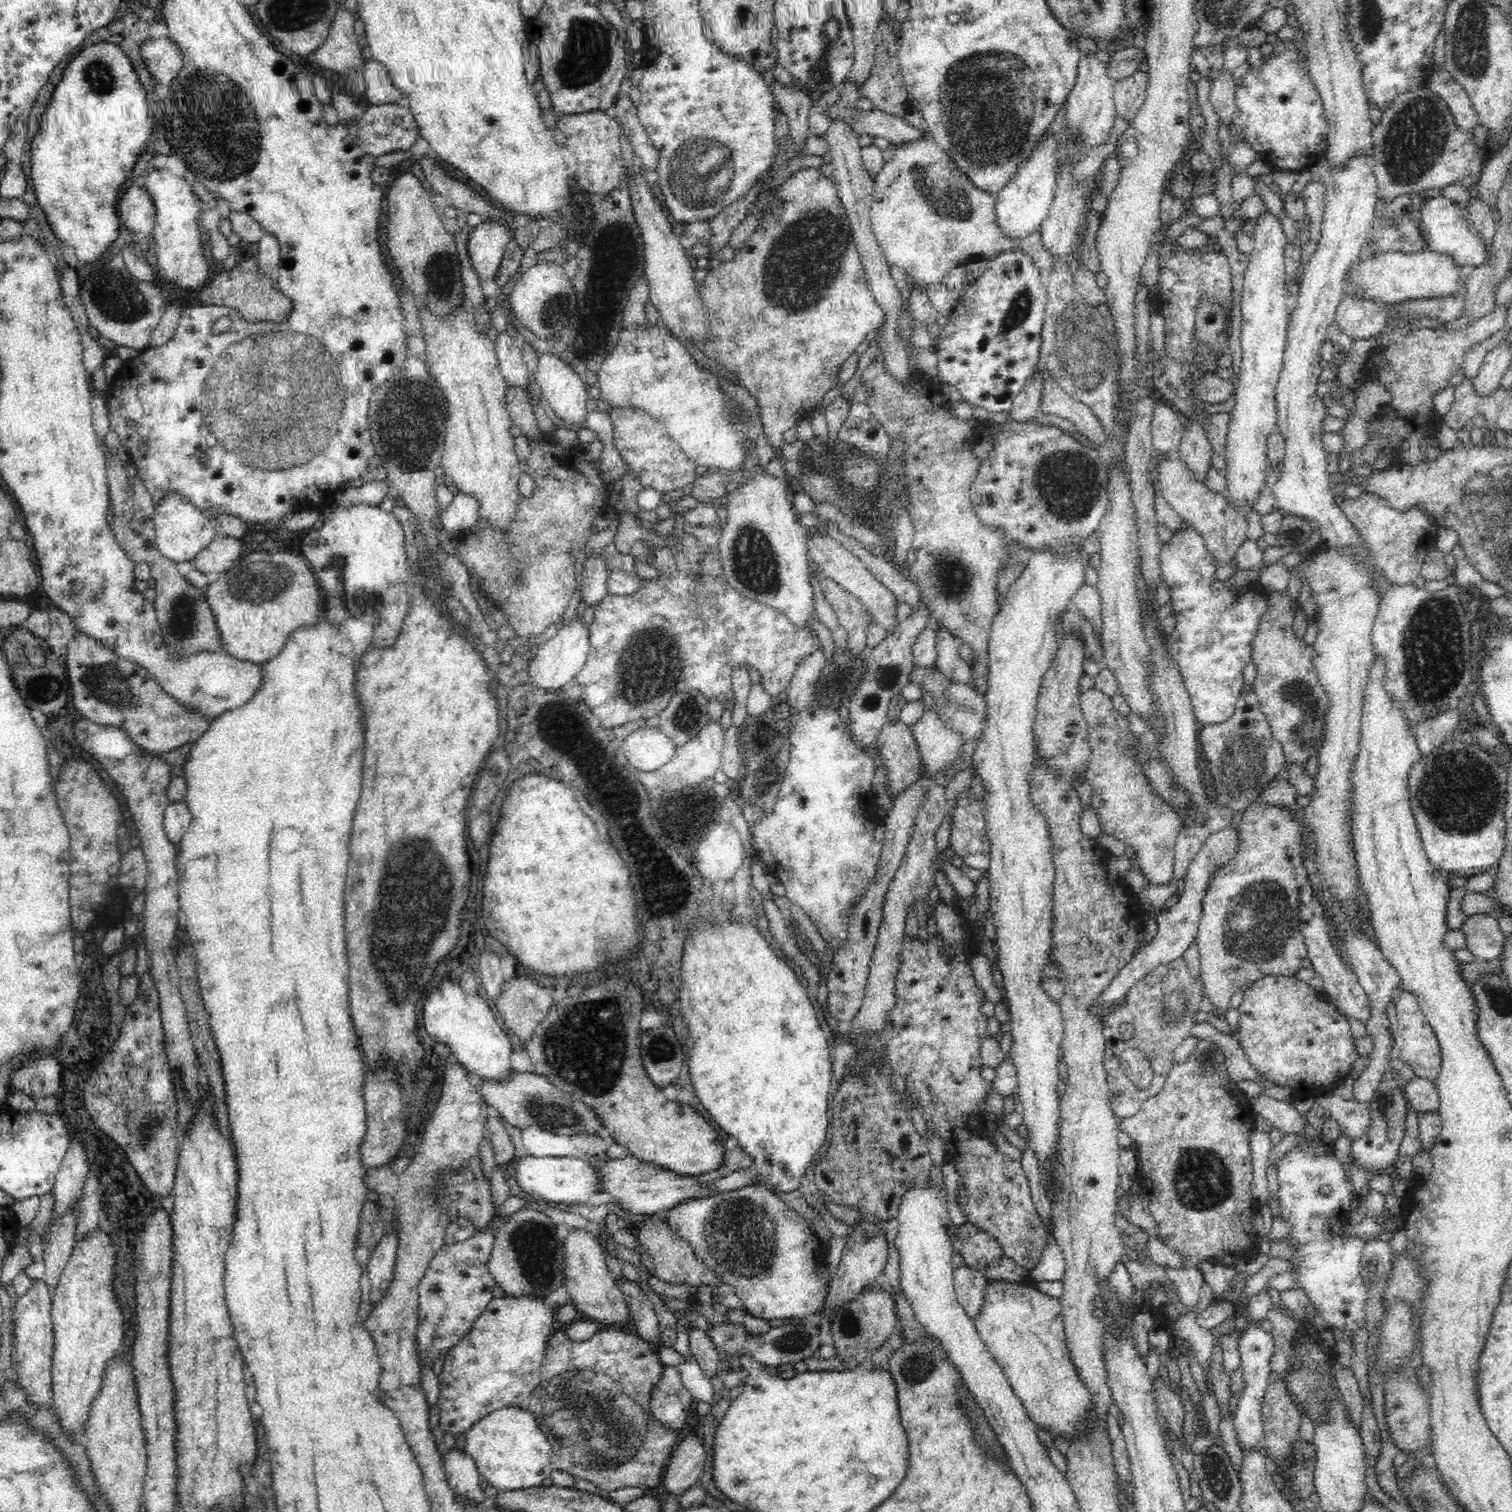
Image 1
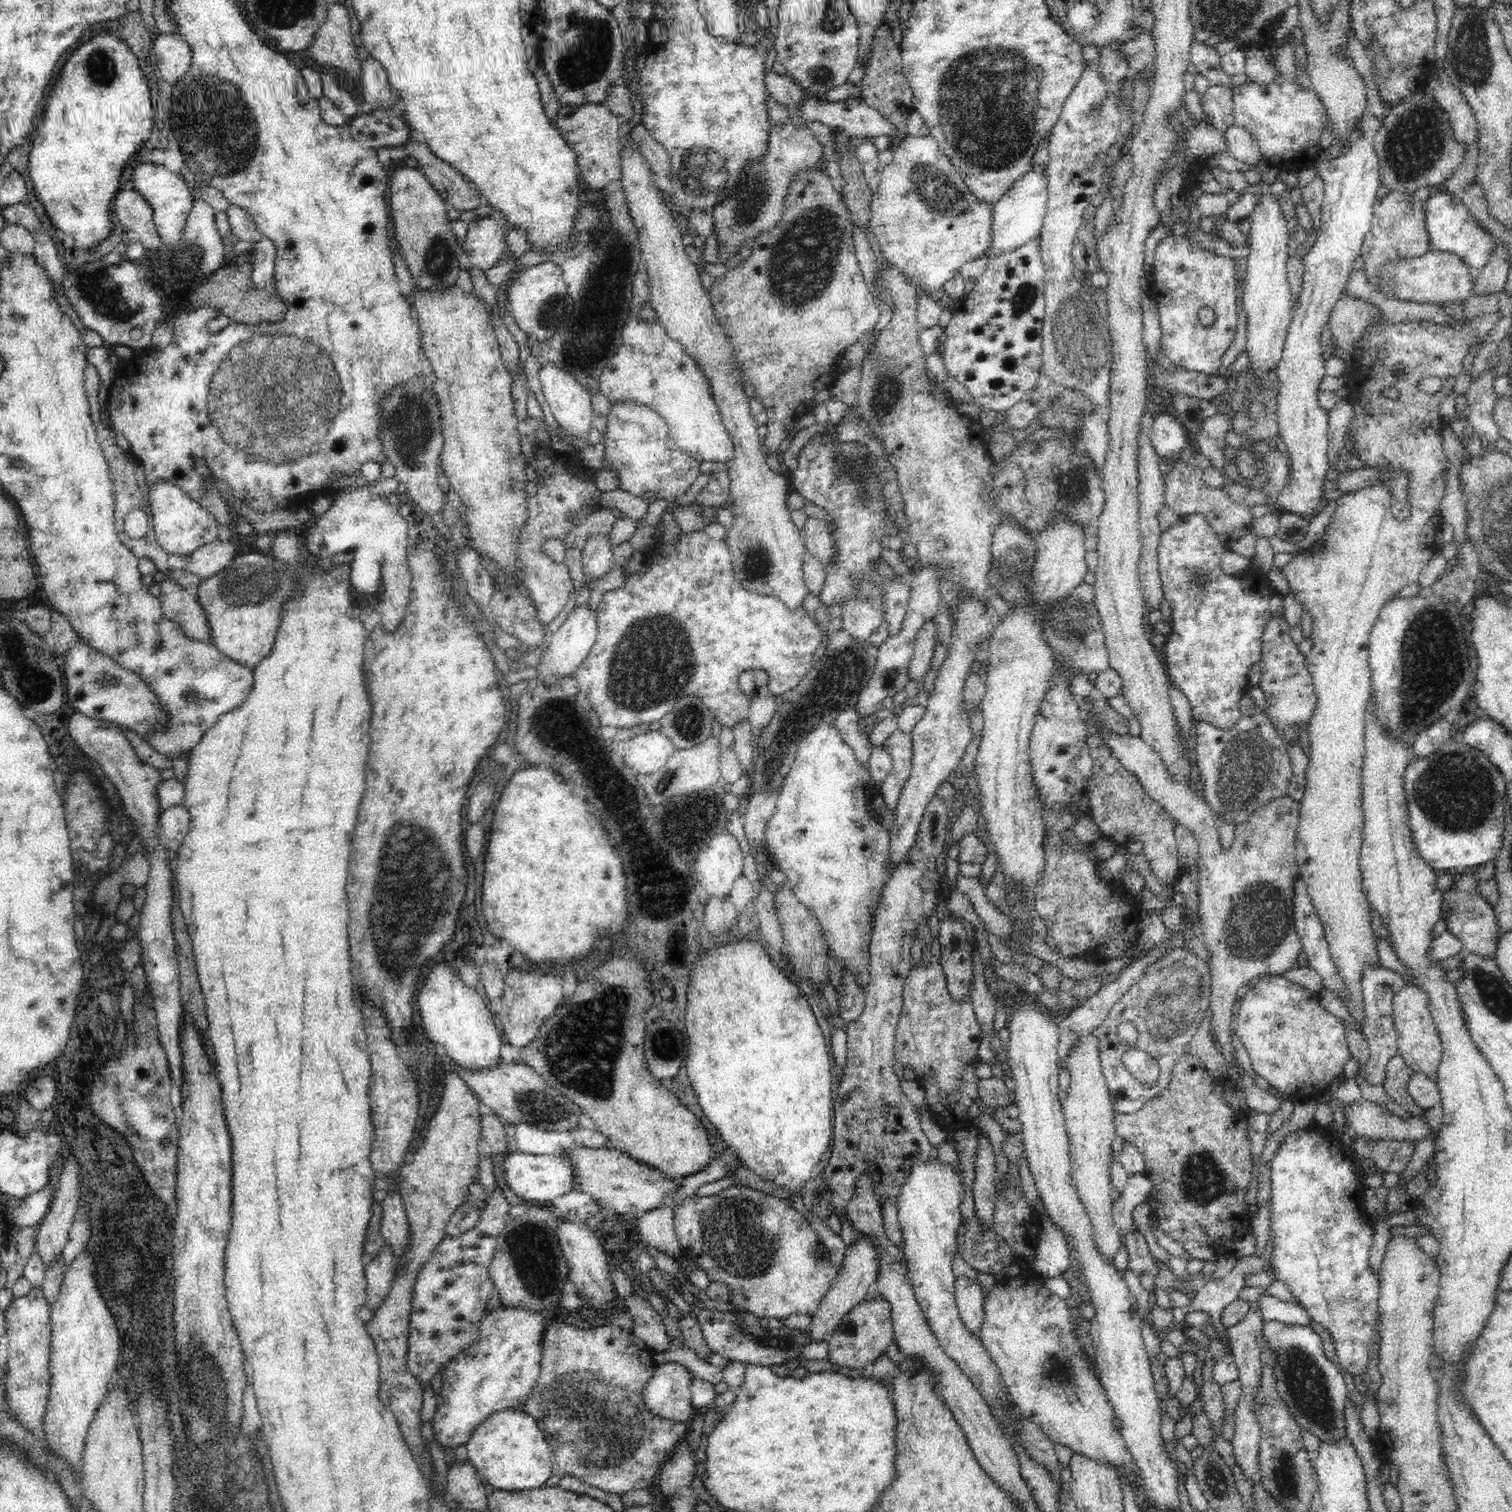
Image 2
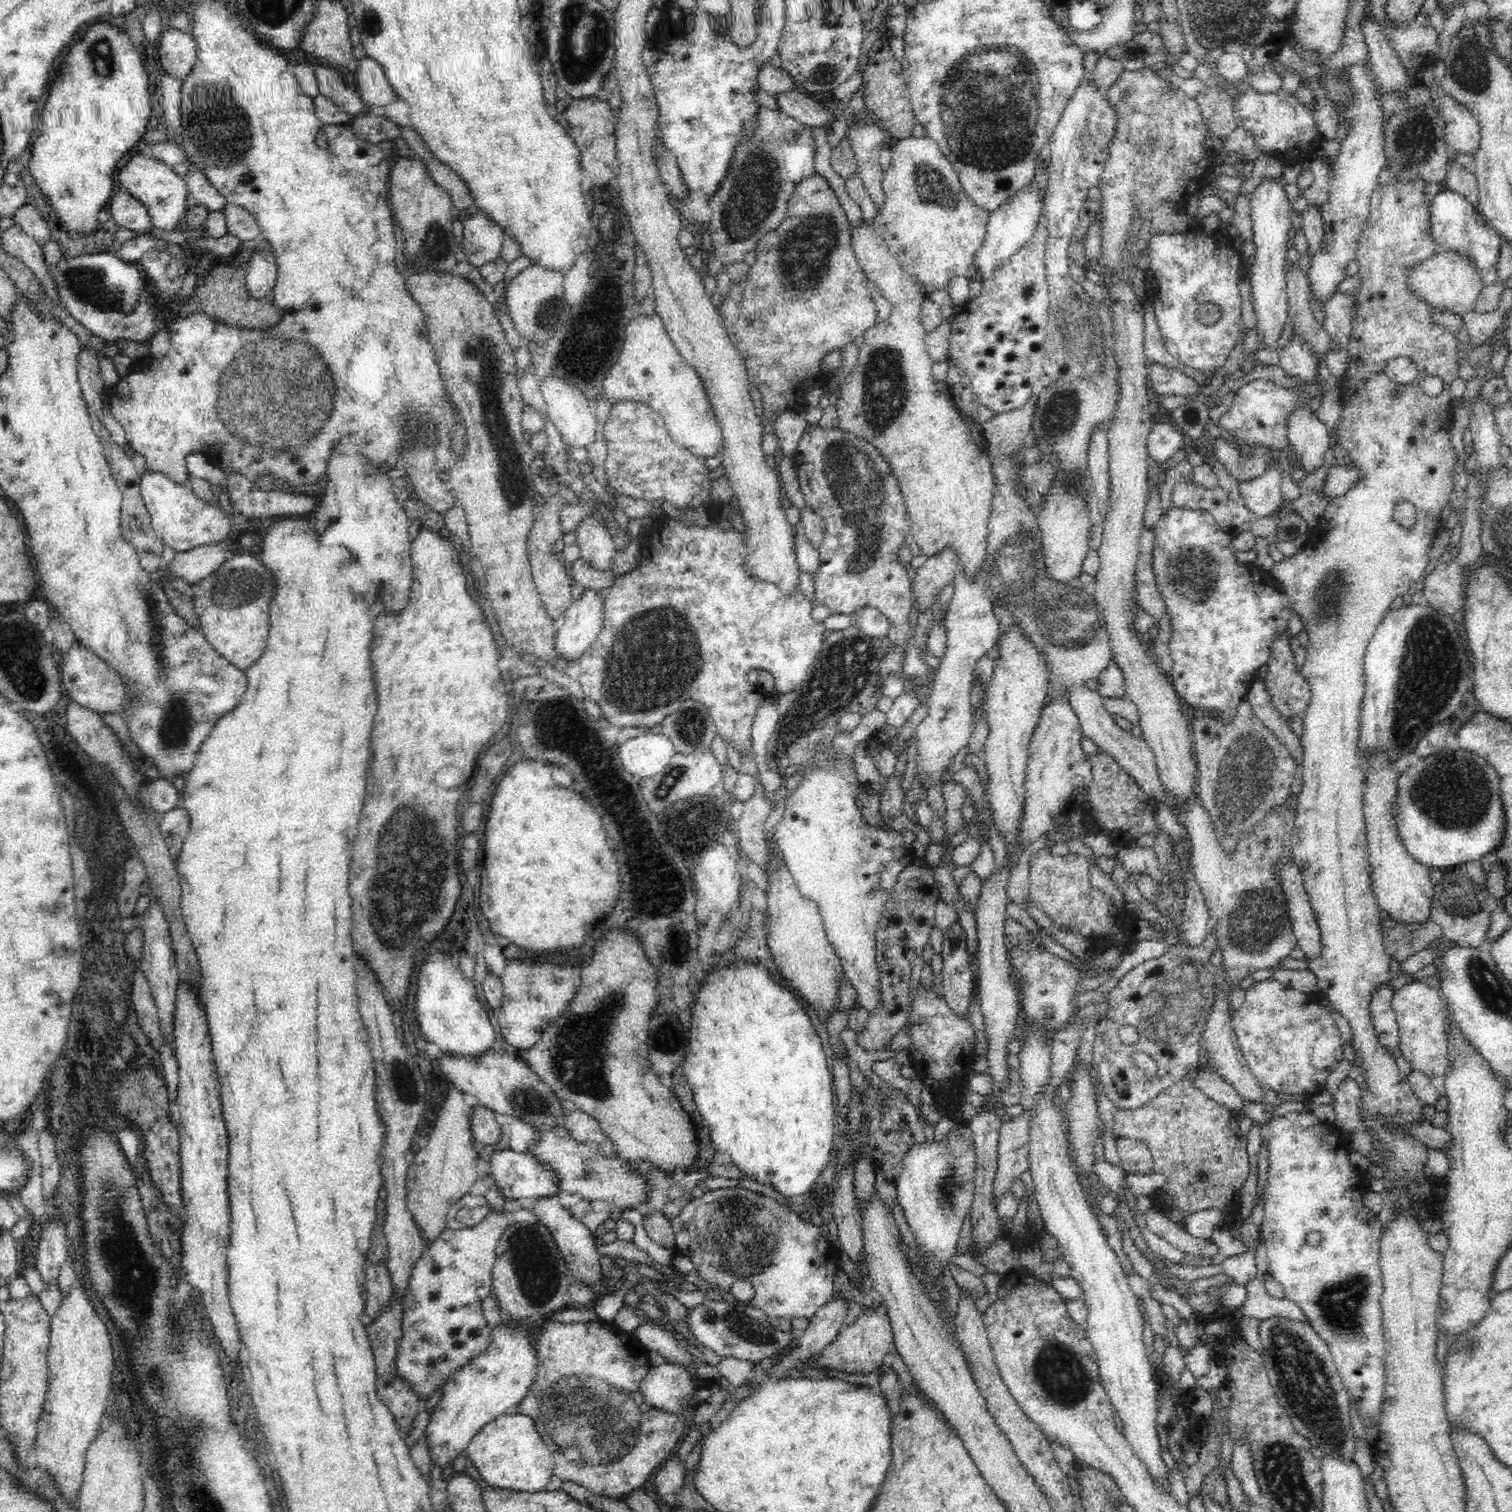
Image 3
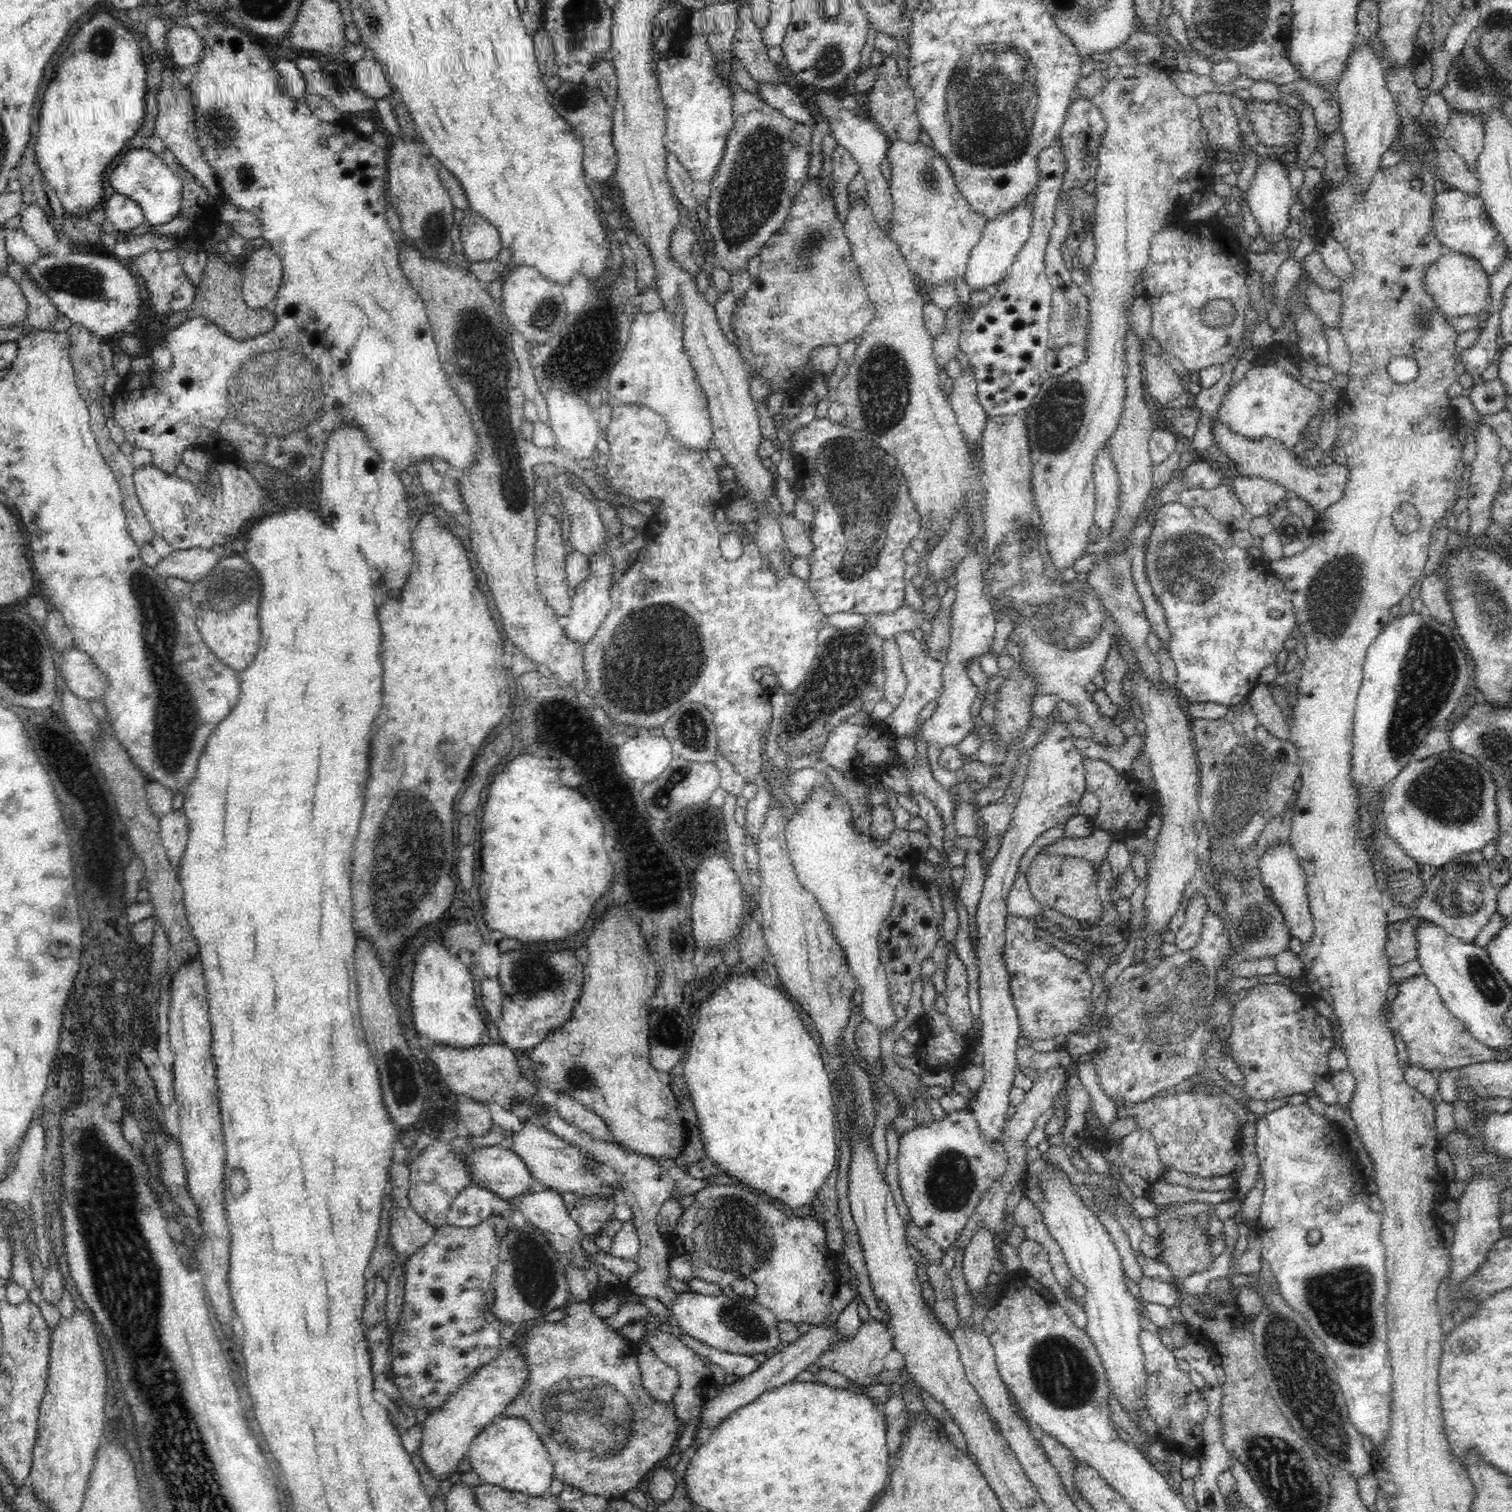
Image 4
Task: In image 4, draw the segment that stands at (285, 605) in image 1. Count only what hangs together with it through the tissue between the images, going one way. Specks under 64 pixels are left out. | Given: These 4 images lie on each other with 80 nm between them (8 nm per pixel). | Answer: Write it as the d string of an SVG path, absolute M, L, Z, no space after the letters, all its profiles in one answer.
M228 553L202 580L191 584L194 618L210 652L232 670L243 671L258 652L261 641L259 602L261 582L248 558Z

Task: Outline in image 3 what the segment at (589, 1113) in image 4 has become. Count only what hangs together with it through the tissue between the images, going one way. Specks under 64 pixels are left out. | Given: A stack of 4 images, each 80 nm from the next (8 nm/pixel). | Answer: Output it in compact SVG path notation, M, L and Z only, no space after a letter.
M565 1110L564 1127L570 1132L572 1138L588 1144L607 1146L608 1138L598 1121L590 1114L580 1110Z

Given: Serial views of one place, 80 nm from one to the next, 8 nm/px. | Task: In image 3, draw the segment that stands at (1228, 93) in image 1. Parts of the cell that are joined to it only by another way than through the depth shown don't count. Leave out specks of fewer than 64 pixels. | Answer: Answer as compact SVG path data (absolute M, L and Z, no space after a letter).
M1206 88L1193 99L1199 104L1206 128L1212 136L1225 141L1236 130L1234 103L1226 91Z

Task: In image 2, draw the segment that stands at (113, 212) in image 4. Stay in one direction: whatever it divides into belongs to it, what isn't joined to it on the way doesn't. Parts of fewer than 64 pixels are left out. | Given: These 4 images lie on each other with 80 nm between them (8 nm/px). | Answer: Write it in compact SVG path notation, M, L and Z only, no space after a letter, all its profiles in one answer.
M126 188L119 192L113 200L111 210L116 213L123 228L142 242L146 251L154 248L162 250L164 246L153 221L153 208L136 189Z

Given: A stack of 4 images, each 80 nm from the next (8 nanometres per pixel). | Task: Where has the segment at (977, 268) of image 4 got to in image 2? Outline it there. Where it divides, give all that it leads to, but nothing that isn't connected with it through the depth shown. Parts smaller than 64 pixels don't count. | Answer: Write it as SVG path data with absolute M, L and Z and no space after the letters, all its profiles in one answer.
M1030 168L1026 174L1019 175L1018 180L1010 186L1010 190L993 204L993 244L988 252L984 253L985 257L992 259L1006 252L1010 254L1019 246L1040 236L1049 199L1049 178L1046 180L1046 173L1047 171L1042 174Z

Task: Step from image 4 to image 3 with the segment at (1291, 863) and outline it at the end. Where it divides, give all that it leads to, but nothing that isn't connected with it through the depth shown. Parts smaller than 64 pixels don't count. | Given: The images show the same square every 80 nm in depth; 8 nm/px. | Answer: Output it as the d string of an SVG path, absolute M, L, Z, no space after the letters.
M1293 862L1280 868L1281 882L1285 890L1285 903L1289 909L1290 924L1297 938L1297 944L1310 960L1322 958L1321 930L1305 890L1305 881L1298 865Z

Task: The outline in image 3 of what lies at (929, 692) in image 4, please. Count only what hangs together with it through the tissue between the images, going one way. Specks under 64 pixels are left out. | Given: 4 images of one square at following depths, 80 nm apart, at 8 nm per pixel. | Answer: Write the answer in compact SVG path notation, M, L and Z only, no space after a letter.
M818 423L809 424L799 440L794 454L795 478L798 480L799 492L803 494L807 507L811 508L823 520L822 544L819 552L819 569L813 576L815 604L830 608L832 614L852 614L860 608L876 608L890 621L887 638L895 646L906 645L904 677L913 682L910 690L894 699L890 710L885 714L887 724L902 728L912 712L922 704L914 688L928 684L935 676L934 670L926 663L920 653L914 632L910 629L908 617L911 609L910 578L904 565L898 559L900 546L910 533L910 520L907 520L905 496L898 485L898 479L882 453L864 436L852 434L838 427L822 429Z

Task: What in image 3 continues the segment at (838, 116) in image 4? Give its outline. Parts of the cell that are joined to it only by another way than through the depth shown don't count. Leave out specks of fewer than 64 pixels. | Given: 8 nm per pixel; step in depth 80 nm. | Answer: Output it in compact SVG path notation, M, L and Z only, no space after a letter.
M854 123L848 126L845 139L848 140L857 160L857 174L876 205L883 203L883 175L880 167L880 152L890 144L890 136L880 125Z

